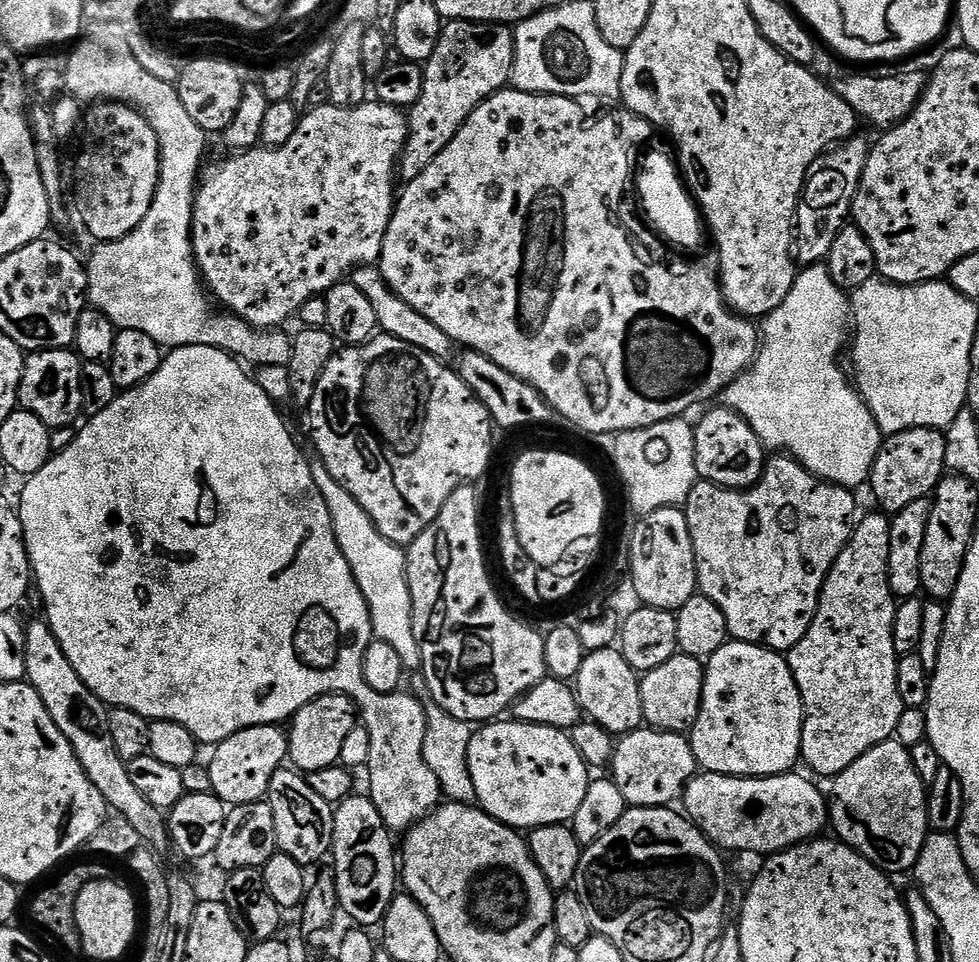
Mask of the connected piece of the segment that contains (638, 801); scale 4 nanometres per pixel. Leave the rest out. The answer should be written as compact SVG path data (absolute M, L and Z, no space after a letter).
M641 726L615 741L610 779L622 790L622 798L634 808L666 808L684 795L684 787L697 775L692 741L679 732L661 732Z

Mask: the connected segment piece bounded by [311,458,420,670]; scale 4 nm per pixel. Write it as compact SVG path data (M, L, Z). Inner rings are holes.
M318 458L311 461L314 482L328 507L328 513L338 538L338 546L358 582L372 619L372 635L382 642L390 642L402 658L405 669L420 668L420 651L414 638L412 599L408 585L408 557L401 545L390 542L374 526L370 514L362 510L358 501L326 470Z

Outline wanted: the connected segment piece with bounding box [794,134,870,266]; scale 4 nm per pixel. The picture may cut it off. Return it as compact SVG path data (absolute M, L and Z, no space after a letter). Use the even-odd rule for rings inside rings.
M856 134L819 156L808 168L808 178L804 181L794 225L798 233L794 256L801 265L811 266L827 261L834 238L838 238L849 219L860 179L866 170L869 151L869 141L864 141L860 134Z

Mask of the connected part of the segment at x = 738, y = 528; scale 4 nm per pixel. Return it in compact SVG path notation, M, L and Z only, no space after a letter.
M787 454L773 457L753 488L723 488L697 479L683 509L694 542L696 583L702 595L726 614L729 637L784 654L802 642L814 622L822 586L858 523L857 493L820 479Z

